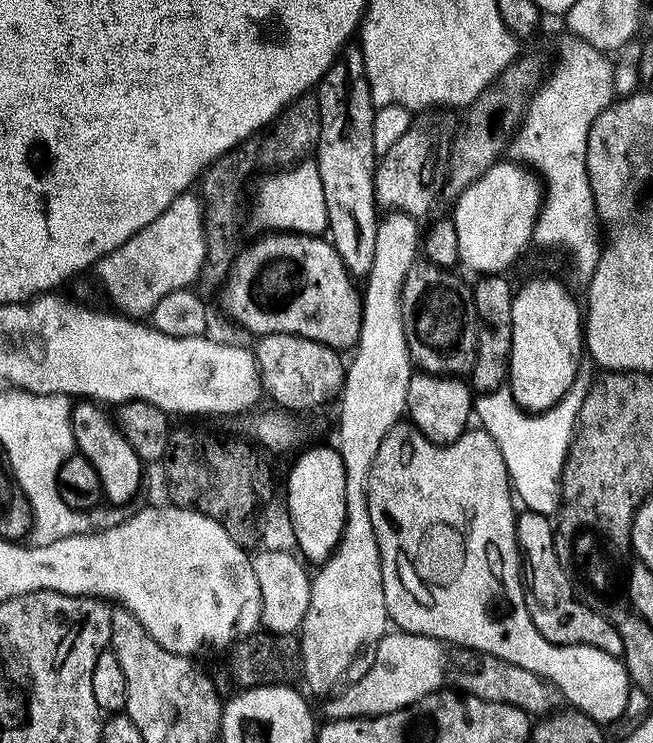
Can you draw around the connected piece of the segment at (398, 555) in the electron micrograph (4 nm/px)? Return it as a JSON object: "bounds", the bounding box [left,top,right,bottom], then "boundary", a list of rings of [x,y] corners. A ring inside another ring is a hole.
{"bounds":[368,426,630,726],"boundary":[[[397,426],[391,428],[382,438],[382,446],[378,446],[378,454],[374,458],[374,466],[370,470],[368,479],[368,501],[370,502],[370,522],[374,522],[374,534],[376,544],[380,548],[380,573],[382,585],[385,591],[386,610],[388,619],[401,632],[412,632],[414,635],[430,636],[435,640],[449,644],[460,644],[461,649],[474,652],[494,654],[506,662],[514,662],[514,666],[522,666],[526,670],[534,670],[543,680],[548,680],[556,685],[565,701],[578,712],[585,712],[590,718],[597,720],[602,726],[608,726],[611,720],[616,720],[628,708],[628,688],[630,681],[628,671],[624,668],[621,657],[611,656],[597,648],[582,646],[581,644],[551,644],[534,626],[534,622],[528,613],[528,607],[524,601],[524,581],[522,579],[522,557],[520,547],[516,541],[517,505],[514,503],[514,489],[508,479],[506,462],[502,458],[502,450],[490,438],[490,434],[479,426],[469,427],[452,444],[432,444],[429,440],[418,441],[418,433],[411,426]]]}

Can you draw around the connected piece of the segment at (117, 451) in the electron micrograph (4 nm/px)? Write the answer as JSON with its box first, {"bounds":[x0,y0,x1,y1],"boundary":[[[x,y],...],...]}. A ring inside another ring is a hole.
{"bounds":[72,402,142,504],"boundary":[[[80,402],[72,409],[72,429],[74,430],[74,438],[79,455],[84,456],[90,466],[94,466],[94,470],[98,470],[98,478],[102,482],[102,490],[104,491],[104,500],[112,504],[124,504],[136,491],[140,488],[140,468],[142,461],[138,454],[131,448],[127,438],[120,433],[116,427],[113,417],[103,412],[105,409],[96,402]]]}

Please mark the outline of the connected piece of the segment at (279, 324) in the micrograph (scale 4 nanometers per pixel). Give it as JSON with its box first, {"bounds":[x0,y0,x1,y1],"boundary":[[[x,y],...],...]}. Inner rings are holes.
{"bounds":[222,232,362,350],"boundary":[[[268,232],[252,244],[243,245],[232,260],[231,270],[222,286],[222,302],[229,316],[242,327],[254,333],[254,336],[269,336],[270,334],[286,333],[298,337],[317,339],[316,333],[316,290],[317,288],[332,288],[332,340],[331,347],[337,350],[355,349],[360,343],[360,310],[362,307],[362,292],[353,275],[348,272],[339,257],[338,250],[327,239],[319,235],[306,235],[294,232]],[[274,256],[290,256],[303,264],[307,277],[307,287],[296,302],[288,306],[276,306],[272,300],[252,301],[252,288],[248,294],[250,278],[256,278],[258,270],[272,260]]]}

